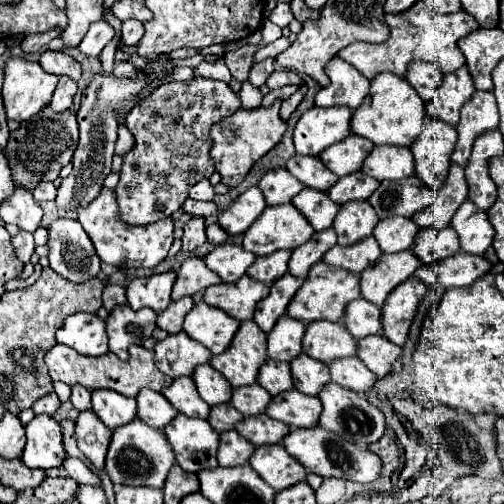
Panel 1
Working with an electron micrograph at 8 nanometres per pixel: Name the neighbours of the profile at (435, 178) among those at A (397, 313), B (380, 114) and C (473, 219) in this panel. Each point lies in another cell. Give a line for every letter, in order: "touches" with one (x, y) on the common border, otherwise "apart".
A: apart
B: touches (416, 136)
C: apart

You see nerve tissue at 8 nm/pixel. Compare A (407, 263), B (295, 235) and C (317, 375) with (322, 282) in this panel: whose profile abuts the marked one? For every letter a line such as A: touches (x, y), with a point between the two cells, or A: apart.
A: touches (359, 285)
B: apart
C: apart

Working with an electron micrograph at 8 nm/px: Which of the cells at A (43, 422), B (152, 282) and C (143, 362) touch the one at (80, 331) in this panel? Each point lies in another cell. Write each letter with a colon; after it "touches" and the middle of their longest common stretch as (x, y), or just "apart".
A: apart
B: apart
C: touches (80, 352)

